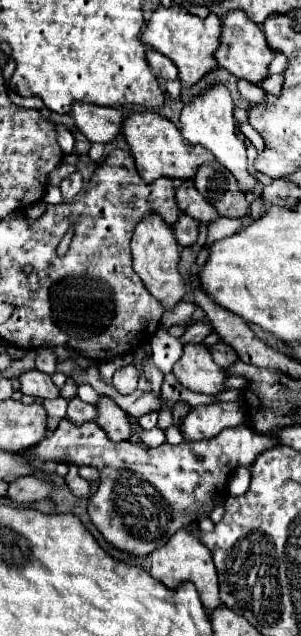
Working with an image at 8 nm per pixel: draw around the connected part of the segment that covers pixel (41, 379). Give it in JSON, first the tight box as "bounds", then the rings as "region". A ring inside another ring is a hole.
{"bounds":[19,369,59,399],"region":[[[29,369],[19,375],[21,383],[21,393],[23,395],[33,395],[41,399],[55,399],[59,397],[59,389],[53,385],[51,377],[47,373],[41,373],[37,369]]]}

